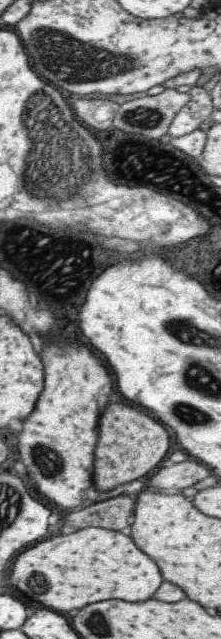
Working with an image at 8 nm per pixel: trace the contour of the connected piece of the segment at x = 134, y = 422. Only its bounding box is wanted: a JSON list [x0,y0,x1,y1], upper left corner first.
[93,404,170,492]

